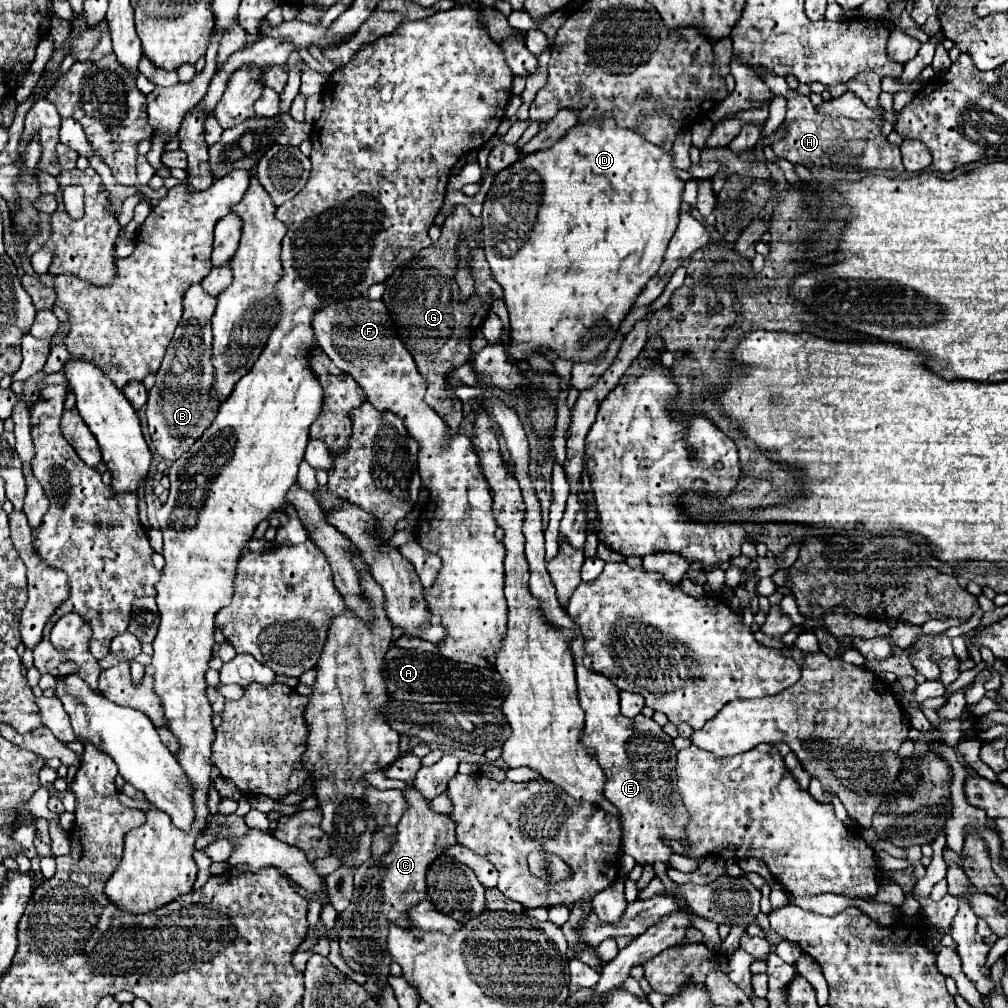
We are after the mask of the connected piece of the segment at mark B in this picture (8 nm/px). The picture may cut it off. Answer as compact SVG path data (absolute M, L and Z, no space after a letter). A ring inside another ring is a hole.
M192 283L188 287L184 295L182 319L156 373L156 385L148 393L148 431L156 447L156 453L168 461L176 461L184 451L188 451L216 417L216 411L208 409L208 389L212 387L210 319L216 309L216 303L216 297L206 293L202 283Z

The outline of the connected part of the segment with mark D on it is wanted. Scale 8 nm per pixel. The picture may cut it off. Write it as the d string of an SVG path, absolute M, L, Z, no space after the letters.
M612 113L600 115L600 121L596 117L586 123L576 123L562 139L558 139L550 149L542 149L536 153L528 153L522 157L522 161L512 163L508 169L502 169L494 175L492 187L484 201L482 211L482 241L486 259L490 263L494 279L504 289L504 301L510 313L510 355L514 359L526 359L534 349L542 351L556 351L560 357L570 359L572 363L580 359L592 361L608 347L608 343L614 339L620 321L628 315L632 301L640 295L640 289L650 281L650 277L656 275L656 269L664 261L664 253L668 247L670 237L676 231L680 211L682 211L682 193L684 193L684 181L676 175L674 167L674 153L668 153L664 147L654 145L644 139L636 129L624 129L618 127Z

